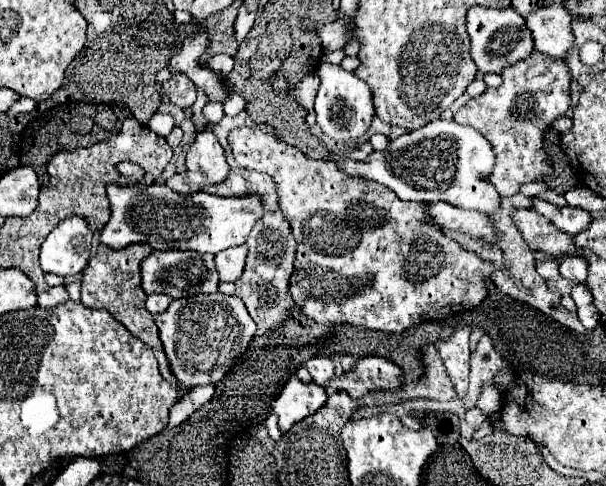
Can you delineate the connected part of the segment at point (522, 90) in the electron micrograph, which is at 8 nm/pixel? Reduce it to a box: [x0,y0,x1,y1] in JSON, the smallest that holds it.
[454,53,570,197]

